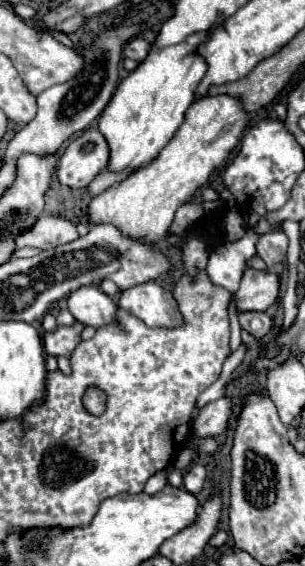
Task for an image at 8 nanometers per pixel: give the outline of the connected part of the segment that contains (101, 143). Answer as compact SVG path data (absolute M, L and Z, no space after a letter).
M88 128L64 150L56 174L68 188L86 188L110 160L110 148L98 128Z

